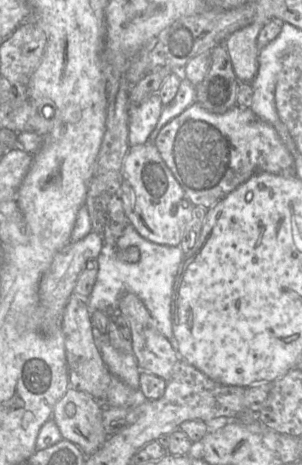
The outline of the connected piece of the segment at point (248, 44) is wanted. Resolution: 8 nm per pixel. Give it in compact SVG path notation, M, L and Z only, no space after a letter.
M254 22L234 33L224 42L239 82L252 82L258 71L257 38L265 24Z

